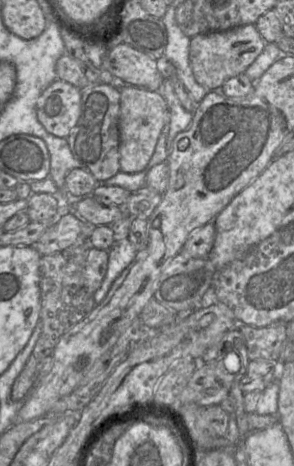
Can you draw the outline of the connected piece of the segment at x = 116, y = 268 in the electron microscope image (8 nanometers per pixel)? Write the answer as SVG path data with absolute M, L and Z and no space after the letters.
M128 239L115 242L108 250L108 268L100 288L94 293L94 301L100 304L113 282L134 261L137 251Z

